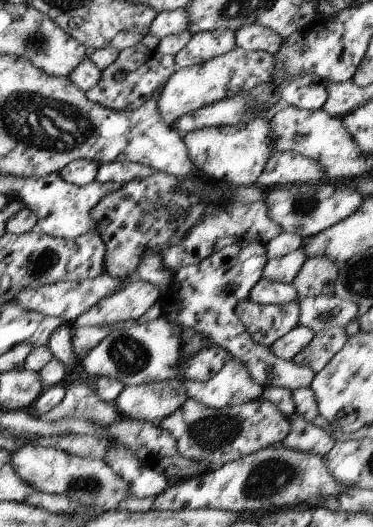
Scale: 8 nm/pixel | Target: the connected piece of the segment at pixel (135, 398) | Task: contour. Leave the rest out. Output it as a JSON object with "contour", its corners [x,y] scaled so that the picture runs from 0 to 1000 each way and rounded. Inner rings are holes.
{"contour":[[[483,721],[410,723],[386,731],[335,731],[303,769],[319,787],[408,803],[461,787],[499,761]]]}

